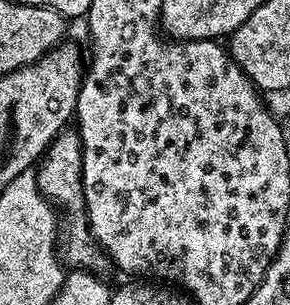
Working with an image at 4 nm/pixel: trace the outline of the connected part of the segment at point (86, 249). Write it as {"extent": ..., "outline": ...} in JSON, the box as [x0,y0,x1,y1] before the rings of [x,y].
{"extent":[35,129,110,276],"outline":[[[65,129],[56,137],[35,167],[36,183],[42,196],[57,211],[62,212],[62,262],[72,270],[87,270],[97,276],[107,275],[110,259],[88,227],[88,215],[84,212],[84,189],[82,188],[82,148],[80,136],[75,129]]]}

